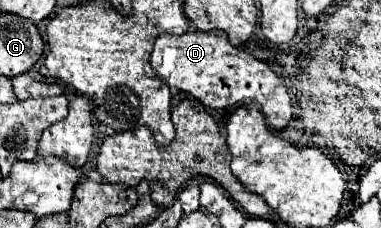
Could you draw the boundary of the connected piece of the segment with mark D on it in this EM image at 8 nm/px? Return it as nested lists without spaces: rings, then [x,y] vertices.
[[[188,31],[184,35],[158,35],[152,51],[152,69],[166,85],[190,93],[210,109],[226,109],[238,103],[256,101],[262,107],[268,125],[276,131],[288,127],[292,119],[290,95],[278,75],[266,63],[230,45],[224,31]]]

